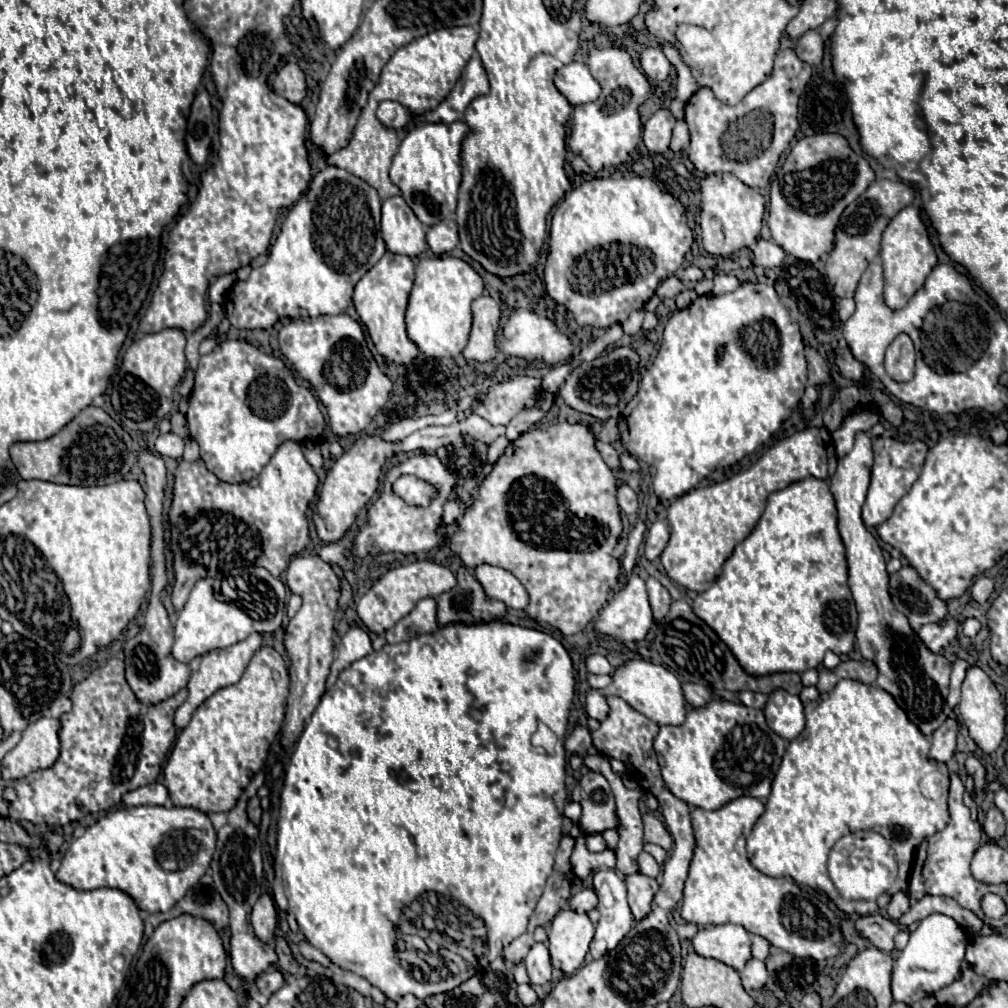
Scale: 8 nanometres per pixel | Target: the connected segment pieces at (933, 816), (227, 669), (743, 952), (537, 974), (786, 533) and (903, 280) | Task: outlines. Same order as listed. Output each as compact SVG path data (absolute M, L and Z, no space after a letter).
M846 678L846 680L840 680L840 682L834 686L832 692L820 694L820 698L816 700L816 704L814 704L814 700L812 700L810 704L806 704L806 706L804 706L804 714L806 714L806 730L800 734L800 738L796 738L794 742L790 742L790 746L786 748L786 754L784 754L782 764L780 764L780 768L778 768L778 774L776 774L776 778L774 778L774 782L772 782L772 792L770 792L770 798L768 798L768 802L766 802L766 812L764 812L764 814L760 816L760 820L754 824L754 830L752 830L750 838L748 838L748 858L750 858L752 866L754 866L756 870L760 870L762 874L766 874L766 876L792 876L798 884L806 884L806 886L810 886L810 888L814 888L814 890L818 890L818 892L826 892L828 898L830 898L842 912L866 916L866 914L872 914L872 912L874 912L874 900L870 900L870 902L868 902L868 900L856 900L856 902L854 902L854 900L844 900L844 898L840 896L840 892L836 890L836 886L832 884L832 880L830 880L830 876L828 876L828 866L826 866L826 864L828 864L828 852L832 850L832 846L836 844L836 840L840 840L840 838L846 836L846 834L852 834L852 832L858 832L858 830L872 830L872 832L878 832L878 834L884 836L886 842L892 846L892 850L896 852L896 862L898 862L898 876L896 876L894 886L890 888L888 894L894 894L896 890L906 892L906 890L908 890L908 876L910 876L910 868L912 868L914 852L916 852L918 844L920 844L924 838L928 838L928 836L932 836L932 834L944 830L946 824L948 824L948 820L950 820L948 794L946 794L946 790L944 790L944 794L938 796L936 800L934 800L934 798L926 798L926 796L920 792L920 782L922 782L922 778L924 778L926 774L930 774L930 772L940 772L940 774L948 776L948 768L946 768L946 764L942 764L942 762L930 760L930 756L928 756L928 752L930 752L930 740L920 732L920 728L918 728L914 722L910 722L910 718L906 716L906 712L904 712L904 710L894 702L894 698L892 698L888 692L884 692L882 688L868 686L868 684L862 684L862 682L858 682L858 680Z
M250 634L246 640L242 640L242 642L234 644L234 646L228 646L228 648L224 648L224 650L206 652L206 654L198 656L198 658L194 658L194 660L190 662L192 676L190 676L190 682L188 682L188 698L186 698L186 702L176 710L176 716L174 716L176 728L184 728L184 726L188 724L192 712L194 712L208 696L212 696L212 694L214 694L216 690L220 690L220 688L226 688L226 686L236 684L236 682L242 678L242 674L244 674L244 670L246 670L246 666L248 666L248 662L250 662L250 658L252 658L252 654L254 654L256 650L260 650L260 642L262 642L262 636L260 636L260 634Z
M734 924L720 926L720 930L700 928L690 940L690 950L704 958L714 958L722 964L728 964L736 970L744 968L746 960L752 958L748 932Z
M536 942L524 960L526 960L526 968L532 984L546 984L550 980L552 966L550 966L550 954L546 944Z
M806 478L806 480L790 484L784 490L778 490L778 492L770 494L768 502L766 502L766 510L764 510L760 522L756 524L756 528L752 530L752 534L734 548L732 556L724 562L722 574L714 580L714 584L706 592L702 592L694 598L692 610L696 612L696 616L700 616L700 620L704 620L720 636L720 640L732 650L732 654L736 656L736 660L740 662L744 672L748 672L750 676L768 676L768 674L776 674L776 672L802 674L810 668L818 668L828 650L832 650L834 654L848 654L854 646L858 614L856 614L856 602L852 598L852 590L848 586L846 550L844 550L842 538L838 534L838 512L836 512L836 502L834 502L834 498L828 490L828 482L826 480L816 480L816 478Z
M906 206L900 210L888 224L888 228L882 234L882 250L880 250L882 266L884 266L884 300L890 308L902 308L910 296L922 288L926 276L936 266L938 258L934 252L934 246L930 242L928 230L920 218L920 210L914 206Z

